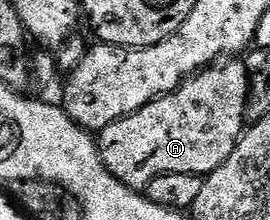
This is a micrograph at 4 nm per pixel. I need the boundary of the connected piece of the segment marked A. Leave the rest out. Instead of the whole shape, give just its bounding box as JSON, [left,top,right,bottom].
[97,58,250,190]

